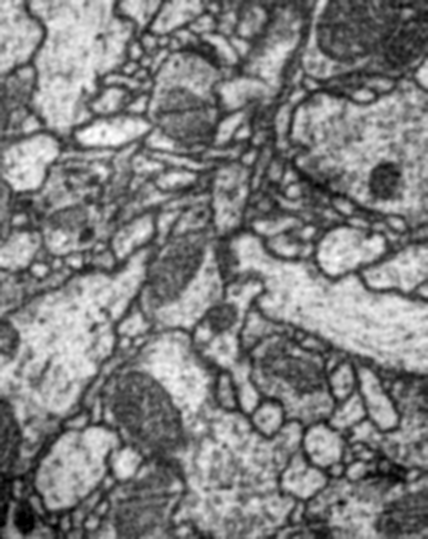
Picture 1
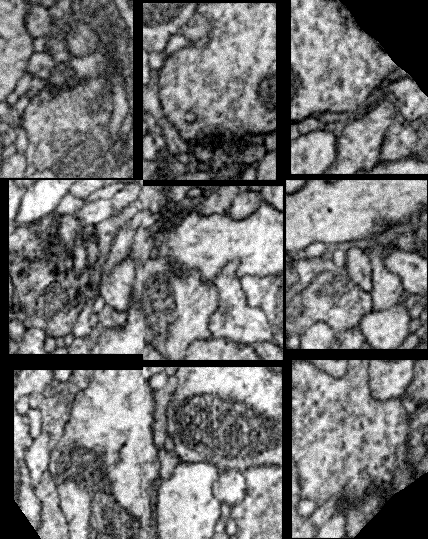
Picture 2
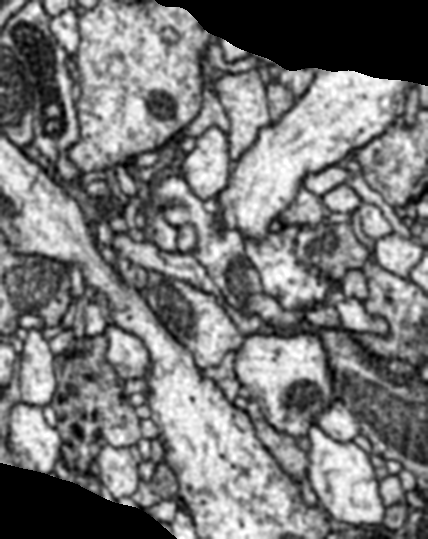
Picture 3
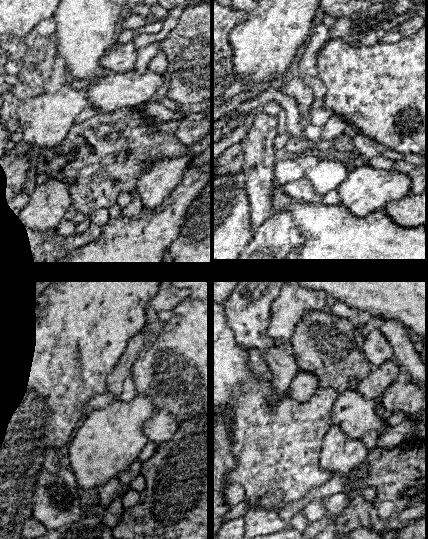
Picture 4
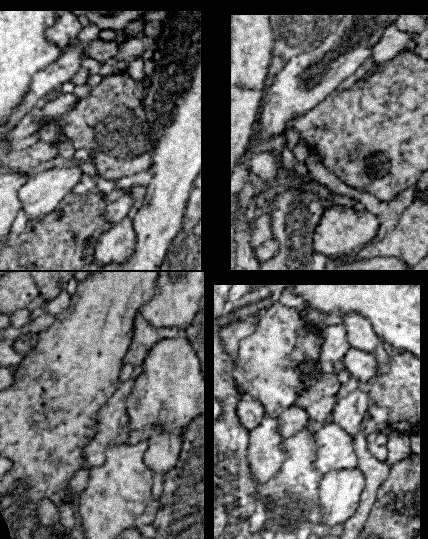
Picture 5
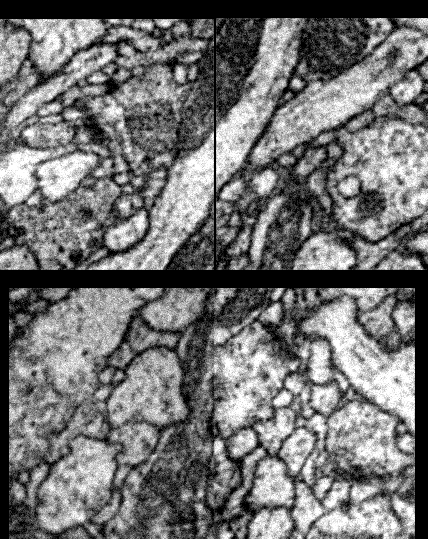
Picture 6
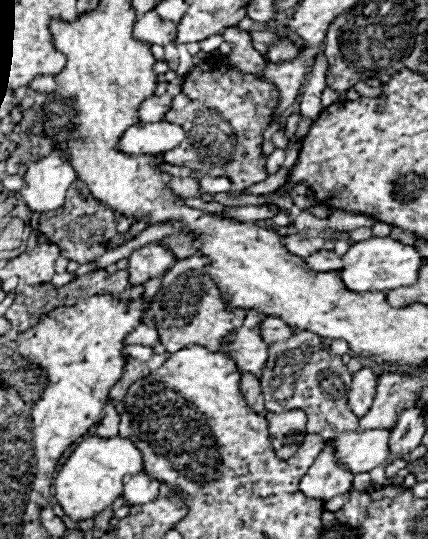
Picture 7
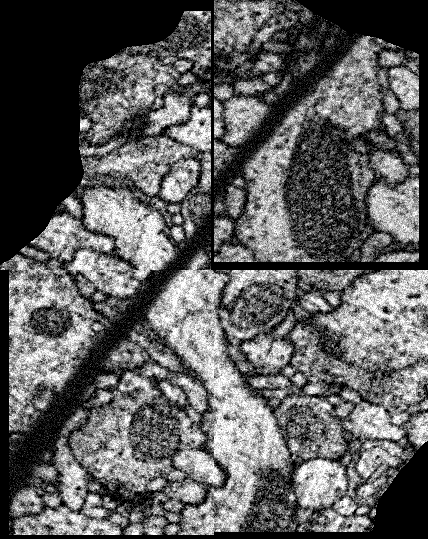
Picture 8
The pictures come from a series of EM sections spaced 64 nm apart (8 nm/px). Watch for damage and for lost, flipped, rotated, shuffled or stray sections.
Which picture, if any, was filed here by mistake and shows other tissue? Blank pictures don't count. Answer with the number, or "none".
none

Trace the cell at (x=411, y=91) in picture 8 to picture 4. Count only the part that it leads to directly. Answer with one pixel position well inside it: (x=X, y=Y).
(x=230, y=536)

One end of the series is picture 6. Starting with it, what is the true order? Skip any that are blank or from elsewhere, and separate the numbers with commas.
6, 5, 3, 4, 1, 2, 7, 8

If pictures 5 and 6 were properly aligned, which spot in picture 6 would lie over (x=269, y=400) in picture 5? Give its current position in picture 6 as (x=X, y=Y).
(x=224, y=416)

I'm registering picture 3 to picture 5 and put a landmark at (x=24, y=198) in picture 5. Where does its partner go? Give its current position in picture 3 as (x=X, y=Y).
(x=36, y=403)

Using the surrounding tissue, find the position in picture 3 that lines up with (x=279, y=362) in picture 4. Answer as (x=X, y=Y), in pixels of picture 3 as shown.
(x=323, y=298)

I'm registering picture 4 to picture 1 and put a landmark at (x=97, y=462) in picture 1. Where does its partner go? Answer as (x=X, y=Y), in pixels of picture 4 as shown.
(x=132, y=437)

